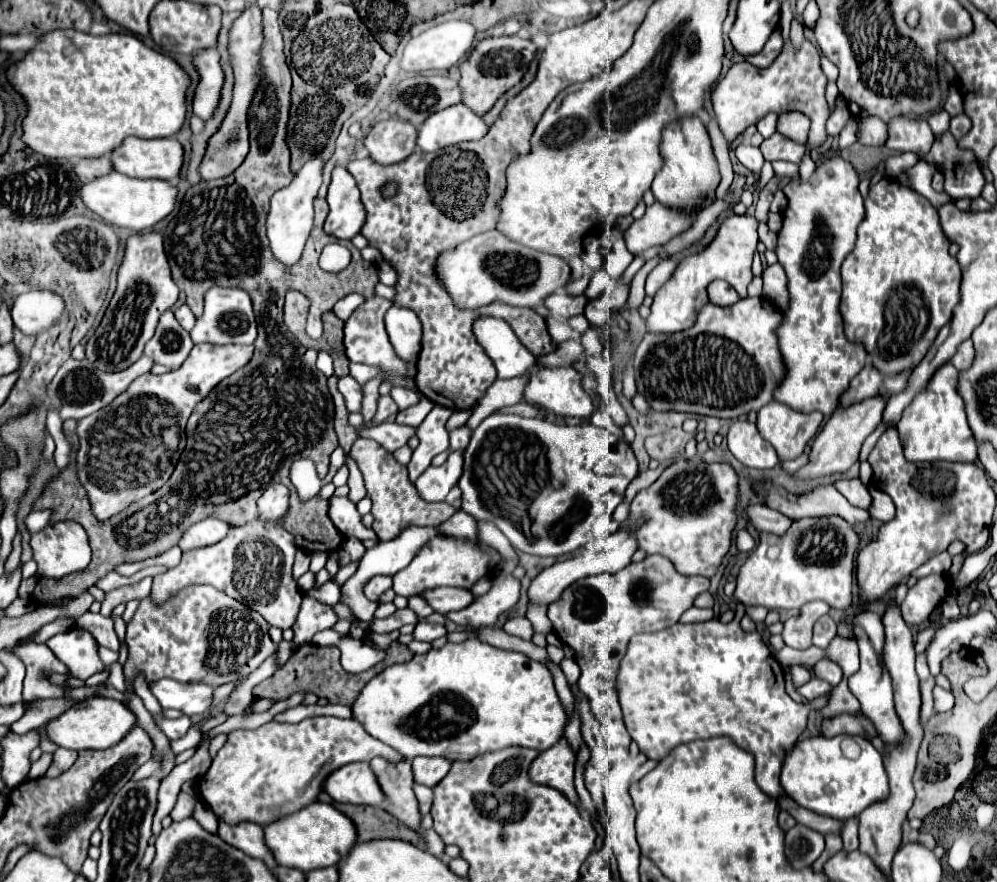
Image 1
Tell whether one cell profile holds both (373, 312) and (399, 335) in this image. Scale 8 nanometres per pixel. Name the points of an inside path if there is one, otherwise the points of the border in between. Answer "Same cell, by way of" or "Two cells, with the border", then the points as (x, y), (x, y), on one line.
Two cells, with the border (393, 304), (385, 314), (385, 328), (390, 343), (396, 355), (402, 361), (415, 365)

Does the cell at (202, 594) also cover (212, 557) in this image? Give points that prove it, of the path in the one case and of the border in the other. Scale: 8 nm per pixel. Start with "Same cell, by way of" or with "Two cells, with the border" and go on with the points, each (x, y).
Two cells, with the border (151, 594), (151, 598), (157, 604), (164, 604), (164, 601), (167, 601), (170, 595), (187, 588), (188, 585), (210, 584), (254, 611)

